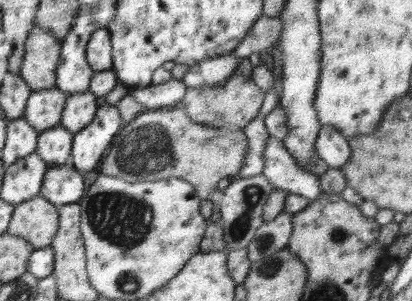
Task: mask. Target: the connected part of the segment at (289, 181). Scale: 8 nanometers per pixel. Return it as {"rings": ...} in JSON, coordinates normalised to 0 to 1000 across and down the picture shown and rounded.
{"rings":[[[653,452],[638,522],[636,578],[667,625],[740,651],[752,664],[779,641],[772,585],[735,561],[697,502],[684,465]]]}

